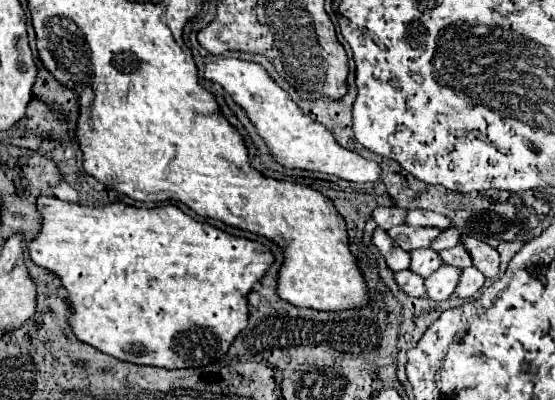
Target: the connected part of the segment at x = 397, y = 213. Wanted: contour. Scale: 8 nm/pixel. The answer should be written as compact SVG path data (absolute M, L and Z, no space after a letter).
M390 206L390 208L376 208L372 218L376 220L376 224L384 230L390 230L392 226L404 224L406 220L406 210L398 208L398 206Z

